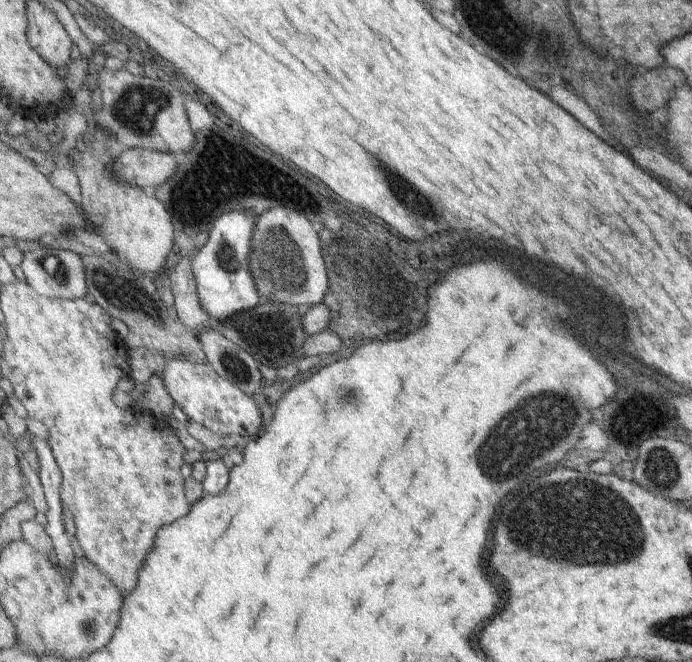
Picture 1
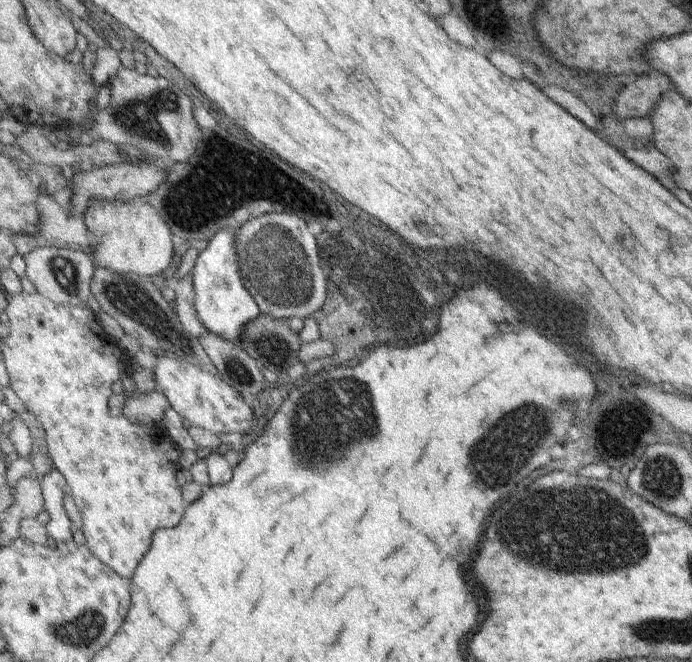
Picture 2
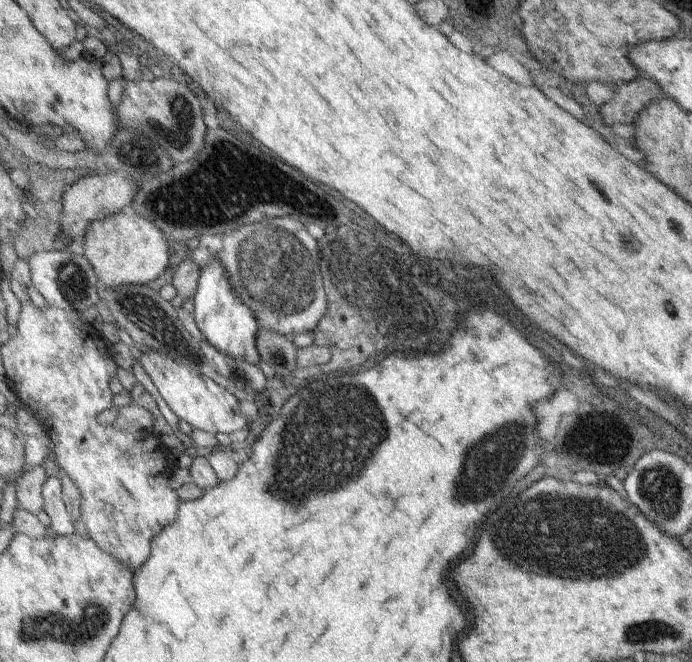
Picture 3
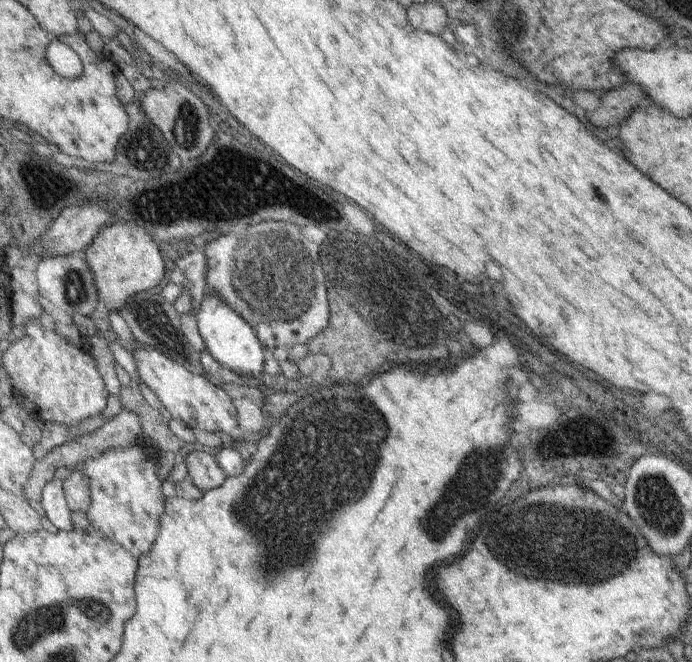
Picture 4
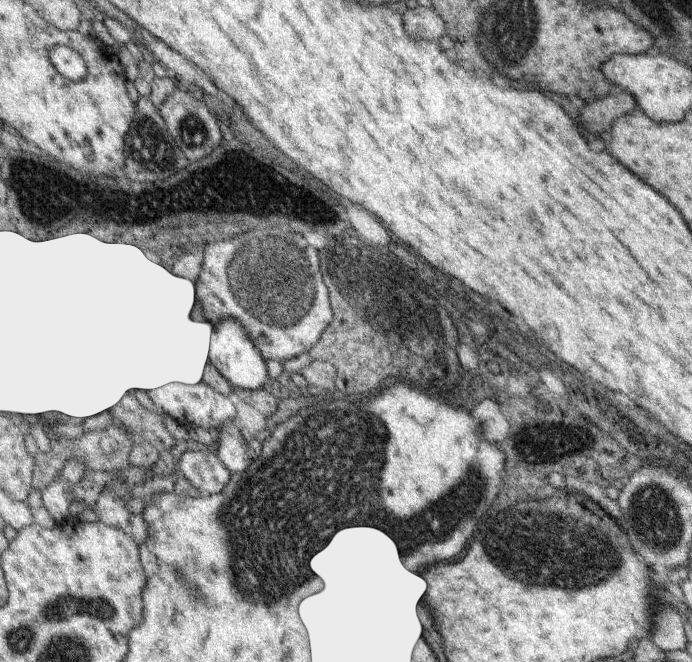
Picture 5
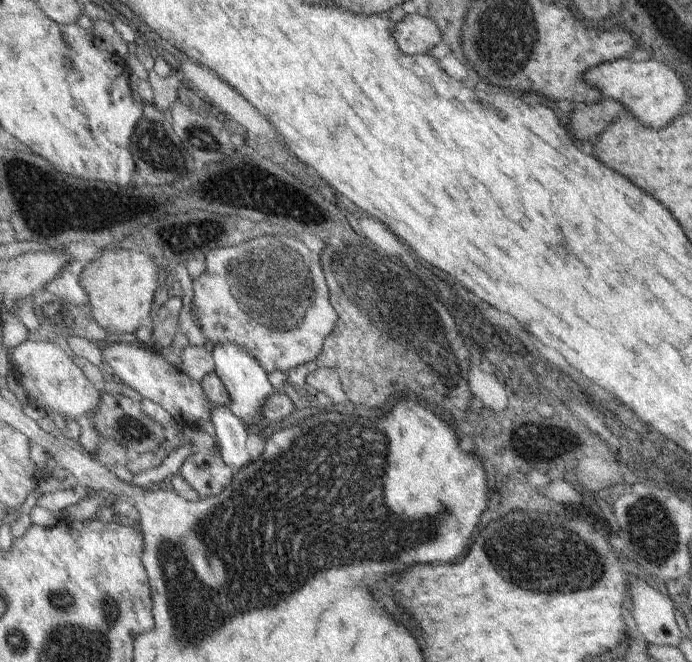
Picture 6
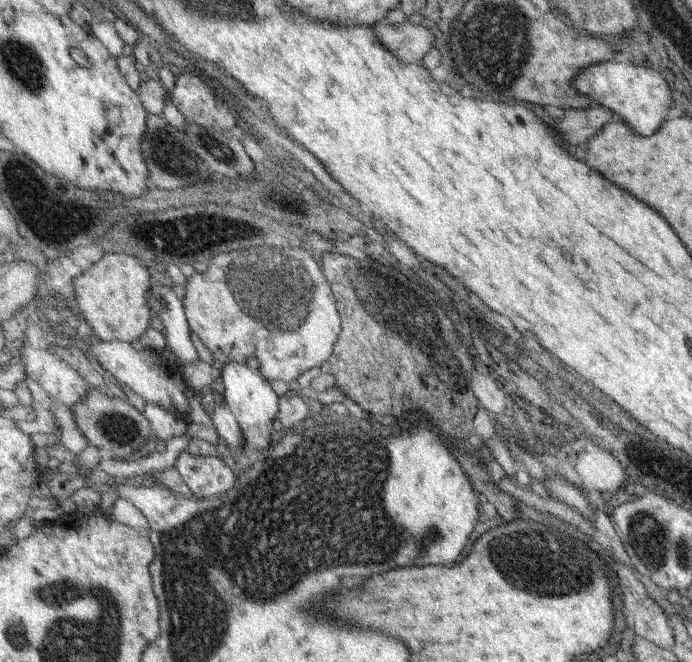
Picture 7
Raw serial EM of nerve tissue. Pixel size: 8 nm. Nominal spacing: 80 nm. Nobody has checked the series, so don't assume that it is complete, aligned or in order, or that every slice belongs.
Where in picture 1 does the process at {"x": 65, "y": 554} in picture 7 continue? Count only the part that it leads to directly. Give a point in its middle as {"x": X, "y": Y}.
{"x": 73, "y": 617}

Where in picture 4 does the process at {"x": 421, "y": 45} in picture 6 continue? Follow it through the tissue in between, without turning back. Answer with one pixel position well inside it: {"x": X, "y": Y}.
{"x": 431, "y": 17}

